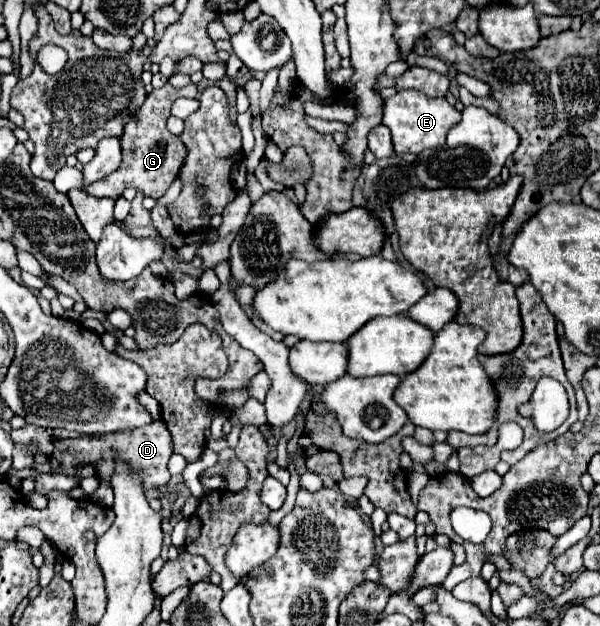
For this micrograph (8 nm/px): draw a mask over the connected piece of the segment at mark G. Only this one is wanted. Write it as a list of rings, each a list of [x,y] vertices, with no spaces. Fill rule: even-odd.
[[[164,84],[162,88],[156,88],[146,96],[146,102],[134,114],[134,118],[126,124],[126,130],[122,134],[122,164],[120,164],[120,168],[116,172],[108,174],[106,178],[94,182],[92,188],[88,188],[88,192],[92,196],[120,198],[120,194],[126,188],[142,190],[146,196],[150,196],[154,200],[164,196],[168,186],[176,180],[178,170],[186,158],[186,148],[182,146],[180,138],[170,134],[166,128],[166,120],[170,116],[170,106],[180,96],[196,98],[198,96],[196,84],[188,84],[186,88],[180,88],[180,90],[170,84]]]

